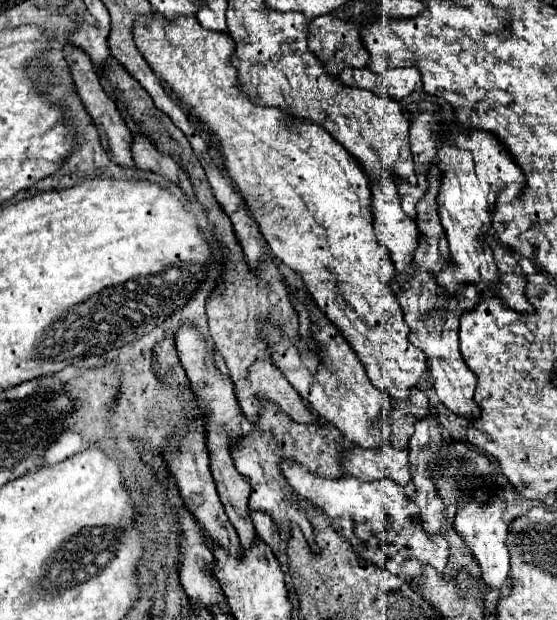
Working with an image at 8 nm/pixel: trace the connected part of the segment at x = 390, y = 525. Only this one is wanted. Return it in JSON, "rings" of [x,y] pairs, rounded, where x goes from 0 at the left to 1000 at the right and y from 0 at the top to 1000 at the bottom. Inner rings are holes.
{"rings":[[[510,739],[503,755],[524,790],[575,816],[596,839],[603,858],[632,877],[646,900],[671,906],[711,929],[725,929],[729,935],[754,929],[754,913],[761,910],[797,919],[804,903],[804,874],[797,861],[768,861],[736,835],[736,829],[747,829],[750,819],[740,816],[718,781],[700,771],[650,777],[625,765],[610,771],[582,771],[535,745],[517,745],[517,739]]]}

